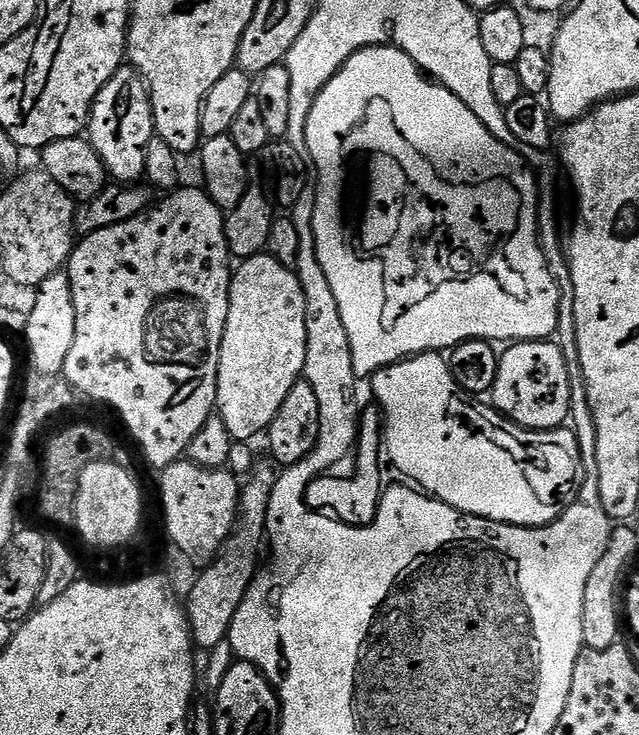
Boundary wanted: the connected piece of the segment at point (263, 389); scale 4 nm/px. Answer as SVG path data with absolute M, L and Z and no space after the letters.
M261 254L249 256L239 261L240 269L237 267L232 274L232 285L228 295L228 317L226 318L226 330L222 338L222 350L218 358L218 386L216 387L215 411L222 422L226 424L233 441L252 442L256 435L267 433L268 428L274 422L278 410L282 410L282 402L286 402L286 394L294 390L294 386L301 380L304 374L304 363L306 362L306 294L300 285L299 275L293 269L282 266L273 256Z

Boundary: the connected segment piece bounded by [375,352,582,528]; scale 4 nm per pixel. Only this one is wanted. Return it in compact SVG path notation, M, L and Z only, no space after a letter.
M423 352L414 357L407 357L393 364L391 373L402 374L402 380L380 380L376 384L376 400L378 408L388 413L388 441L392 456L396 459L396 464L409 476L415 476L418 480L423 480L423 486L435 489L445 500L452 504L460 505L460 511L470 516L482 517L484 520L502 521L504 524L518 525L521 528L543 528L545 524L553 524L560 519L564 509L572 503L578 492L578 479L582 470L580 463L580 443L574 438L574 434L567 427L561 426L553 428L551 432L533 432L530 428L521 428L519 424L509 420L507 415L501 414L495 407L487 406L483 408L480 404L475 404L475 399L466 398L465 393L457 386L453 377L449 361L438 352Z

